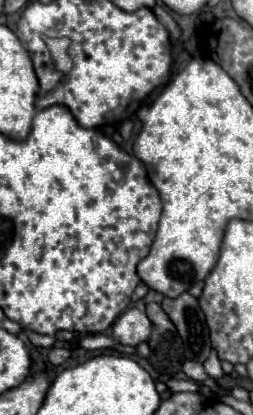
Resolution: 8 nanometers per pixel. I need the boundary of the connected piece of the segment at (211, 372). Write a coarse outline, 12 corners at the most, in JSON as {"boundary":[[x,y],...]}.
{"boundary":[[216,350],[203,363],[207,374],[215,379],[224,376]]}

